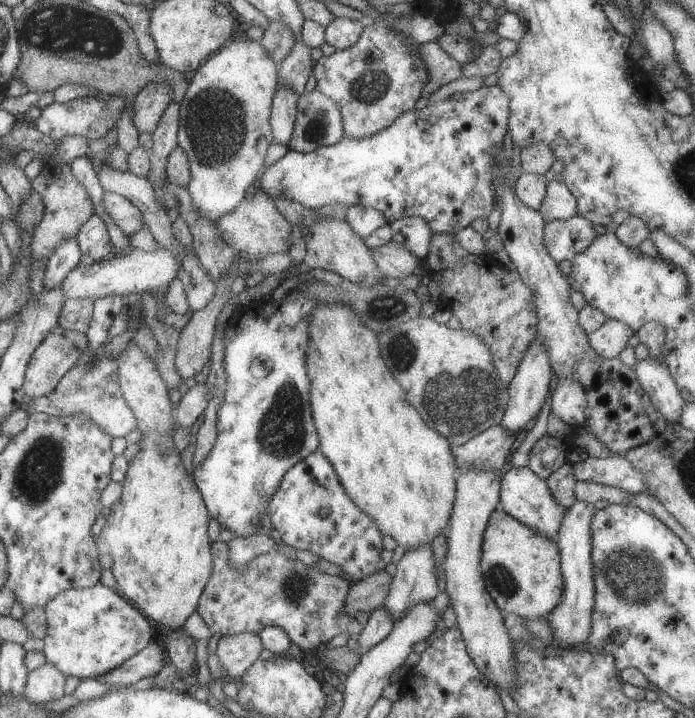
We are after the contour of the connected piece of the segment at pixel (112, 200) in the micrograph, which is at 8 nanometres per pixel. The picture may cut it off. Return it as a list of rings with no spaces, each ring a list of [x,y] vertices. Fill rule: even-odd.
[[[106,192],[104,198],[104,208],[114,218],[115,224],[130,237],[134,238],[134,234],[147,226],[144,222],[144,216],[138,207],[125,196],[118,193]]]

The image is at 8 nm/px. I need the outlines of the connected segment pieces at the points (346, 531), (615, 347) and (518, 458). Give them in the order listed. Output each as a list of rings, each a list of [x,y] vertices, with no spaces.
[[[319,450],[314,451],[286,472],[276,494],[270,498],[267,513],[270,514],[272,526],[278,539],[281,539],[290,548],[312,552],[319,560],[328,560],[340,567],[342,572],[346,572],[350,576],[348,581],[351,584],[356,584],[363,578],[368,578],[371,574],[386,568],[386,563],[380,557],[382,550],[384,550],[382,544],[384,535],[374,520],[366,512],[362,512],[362,508],[358,508],[354,504],[354,500],[350,500],[348,492],[338,480],[334,466]]]
[[[606,319],[606,322],[590,334],[587,334],[589,345],[605,359],[613,359],[628,346],[628,340],[635,332],[630,326],[616,319]]]
[[[552,383],[546,402],[542,405],[540,414],[533,422],[530,429],[523,434],[517,446],[514,448],[512,461],[510,466],[514,467],[528,467],[530,463],[529,453],[536,444],[536,442],[547,433],[548,416],[551,412],[553,389],[556,384]]]

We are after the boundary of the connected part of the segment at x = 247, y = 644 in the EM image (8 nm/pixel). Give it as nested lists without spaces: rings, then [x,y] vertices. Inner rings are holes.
[[[242,632],[219,639],[216,655],[229,680],[239,680],[264,650],[259,633]]]

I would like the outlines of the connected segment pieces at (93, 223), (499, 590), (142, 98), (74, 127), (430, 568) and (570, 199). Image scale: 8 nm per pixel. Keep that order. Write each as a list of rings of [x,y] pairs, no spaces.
[[[96,213],[82,226],[76,238],[83,254],[88,254],[95,261],[109,258],[112,255],[113,244],[106,223]]]
[[[501,507],[490,515],[482,542],[482,576],[500,610],[526,619],[543,619],[562,600],[563,578],[558,546],[518,522]]]
[[[150,82],[146,88],[140,90],[133,102],[133,122],[139,132],[148,132],[151,135],[172,101],[170,84],[166,82]]]
[[[111,95],[110,100],[84,97],[66,103],[54,102],[42,109],[42,114],[34,121],[34,124],[42,134],[46,134],[54,140],[62,140],[68,135],[78,135],[89,141],[96,141],[114,129],[125,106],[126,100],[114,95]]]
[[[431,544],[414,548],[414,550],[406,550],[401,560],[396,565],[396,573],[393,575],[390,592],[384,601],[384,610],[392,616],[392,620],[400,620],[410,606],[418,604],[420,600],[431,602],[438,596],[439,578],[437,576],[437,568],[435,564],[434,552]]]
[[[553,180],[547,183],[546,198],[542,200],[538,212],[545,222],[553,220],[568,220],[578,215],[578,201],[566,183]]]

